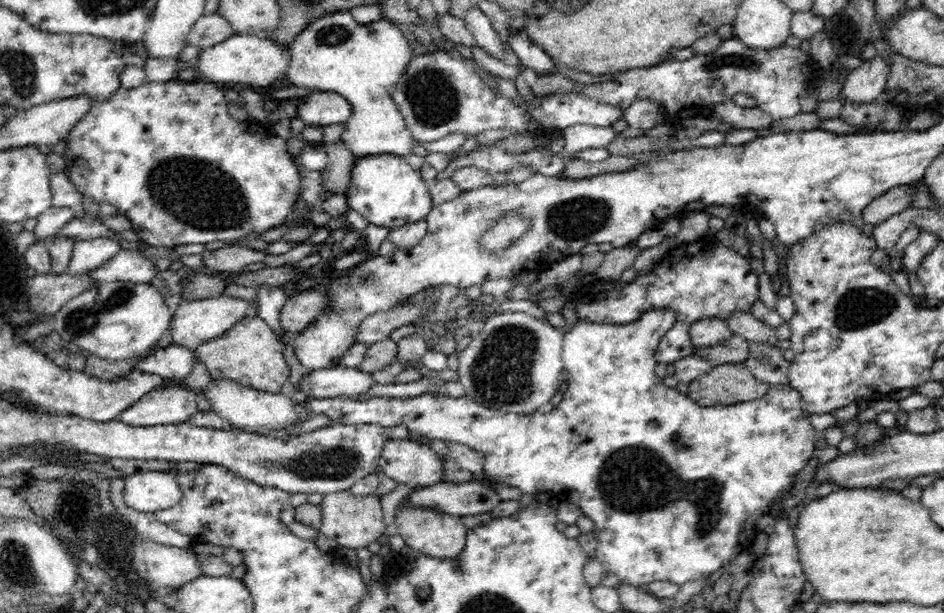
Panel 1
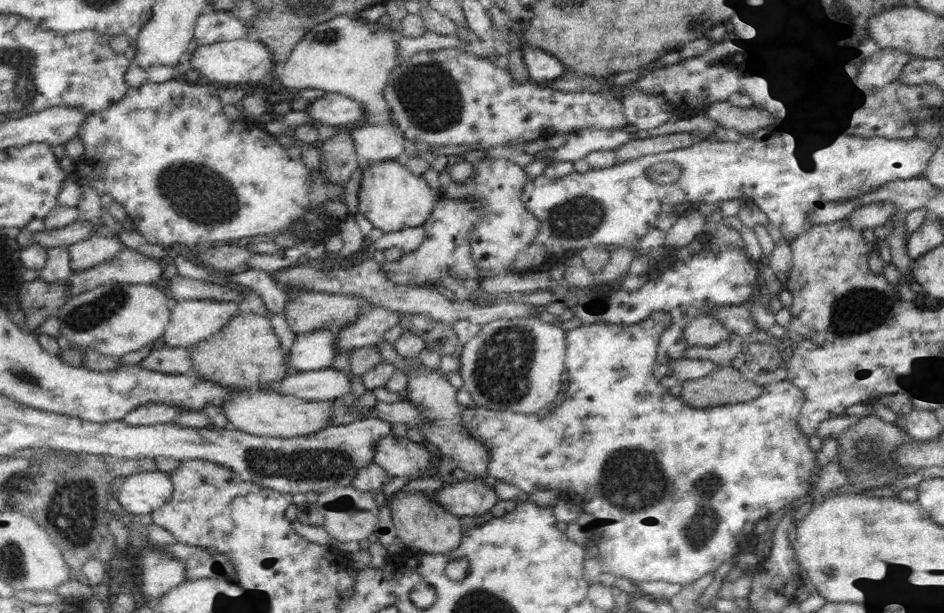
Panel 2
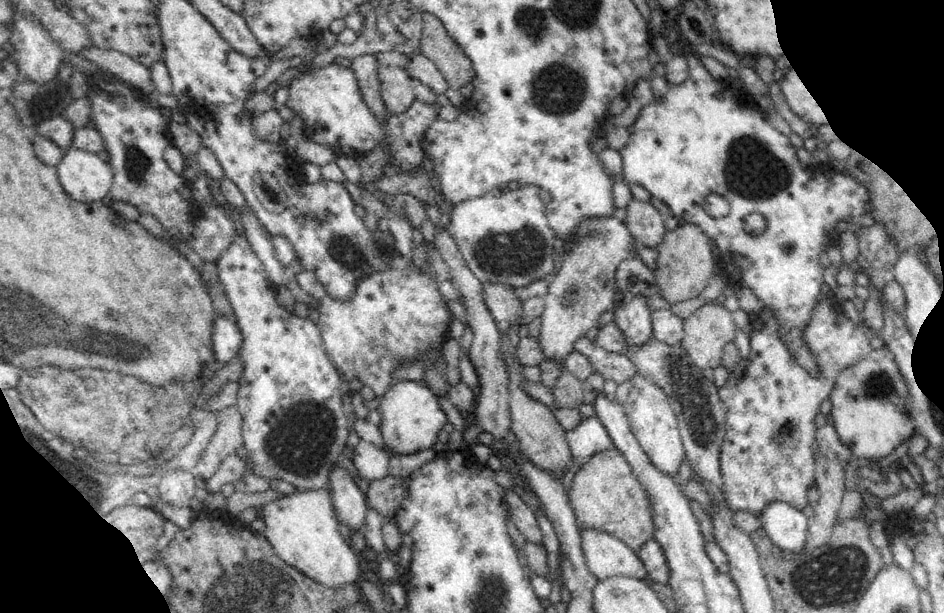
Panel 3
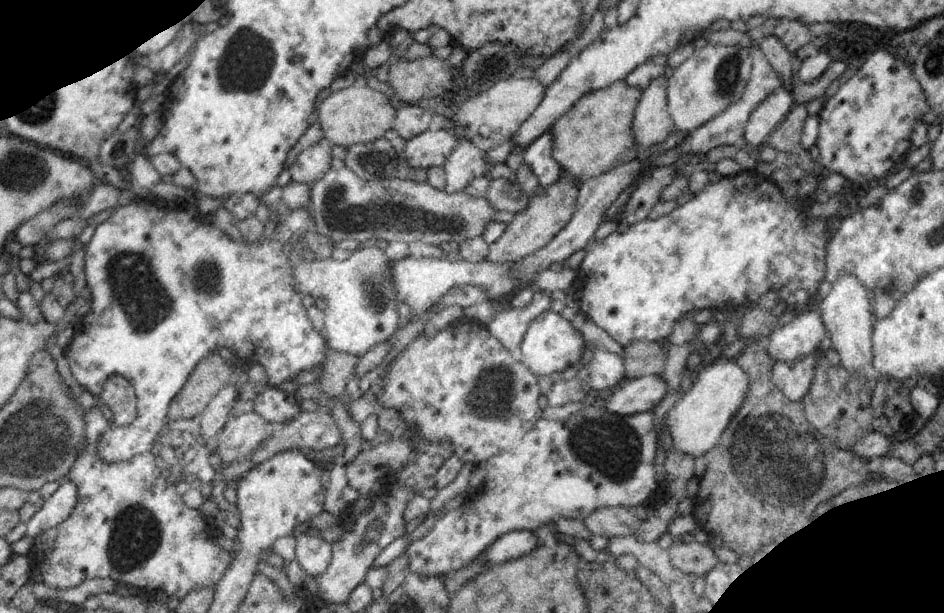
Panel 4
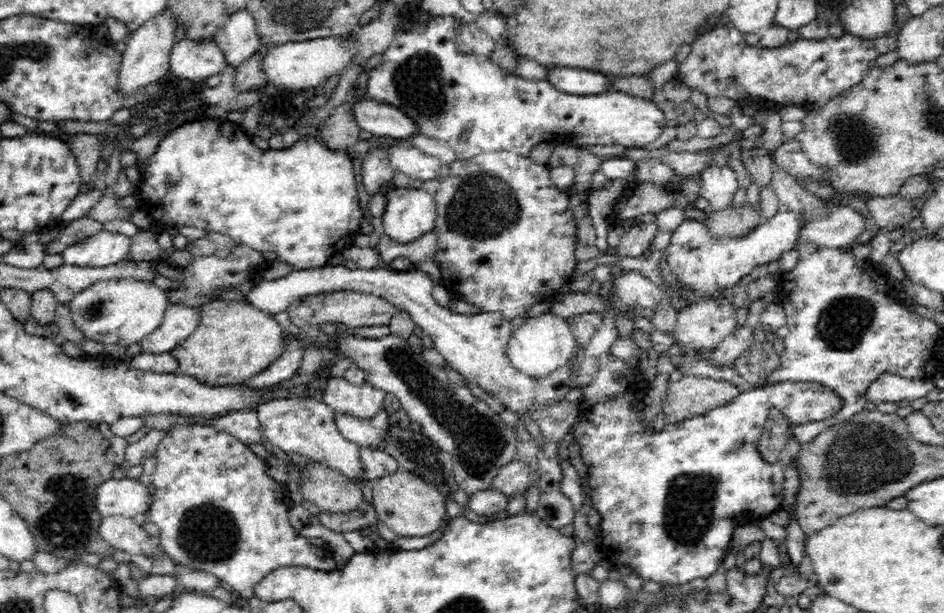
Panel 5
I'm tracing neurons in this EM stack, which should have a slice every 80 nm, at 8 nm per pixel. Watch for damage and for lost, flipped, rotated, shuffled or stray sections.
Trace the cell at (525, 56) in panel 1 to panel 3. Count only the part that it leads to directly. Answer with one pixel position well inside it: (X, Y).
(227, 336)

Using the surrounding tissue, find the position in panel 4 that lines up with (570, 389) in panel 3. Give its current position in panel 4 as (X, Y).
(495, 196)

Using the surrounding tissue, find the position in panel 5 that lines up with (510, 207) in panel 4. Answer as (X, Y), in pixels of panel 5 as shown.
(349, 341)

